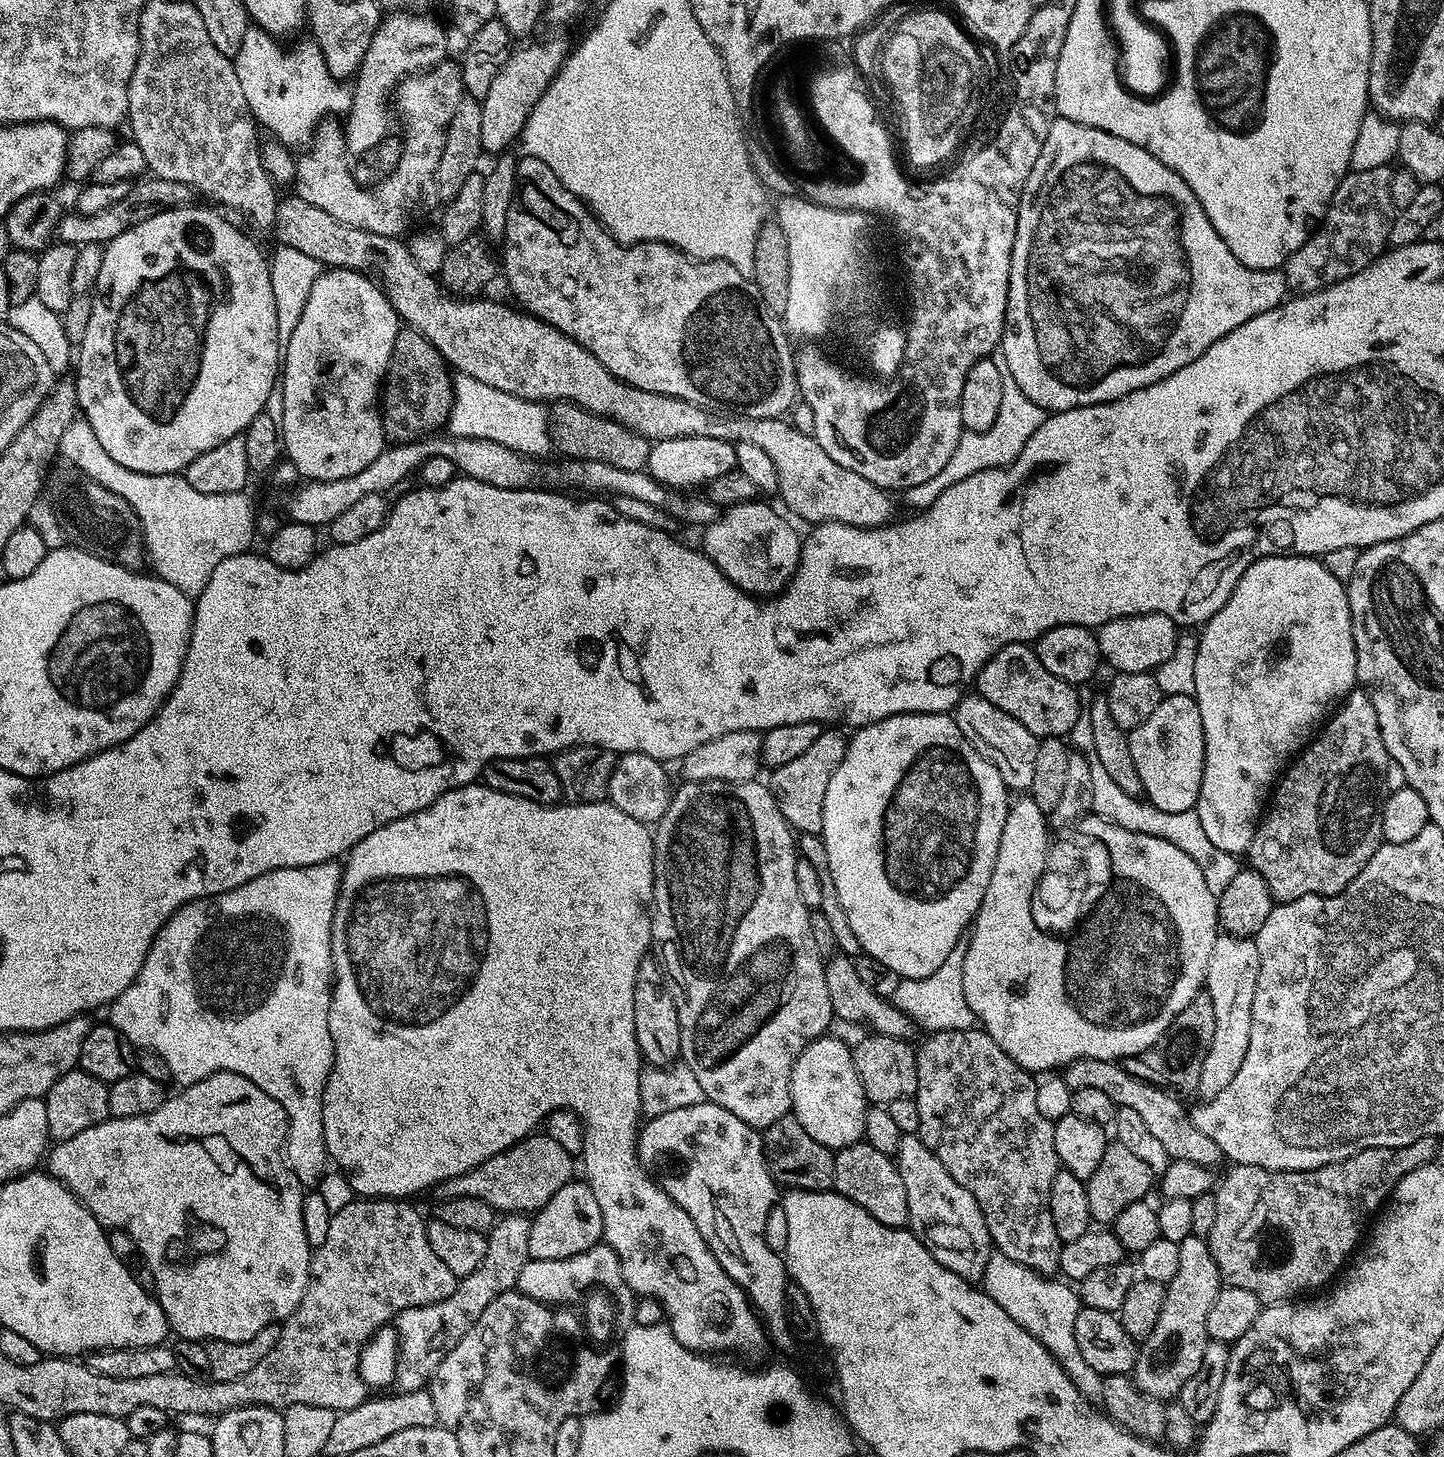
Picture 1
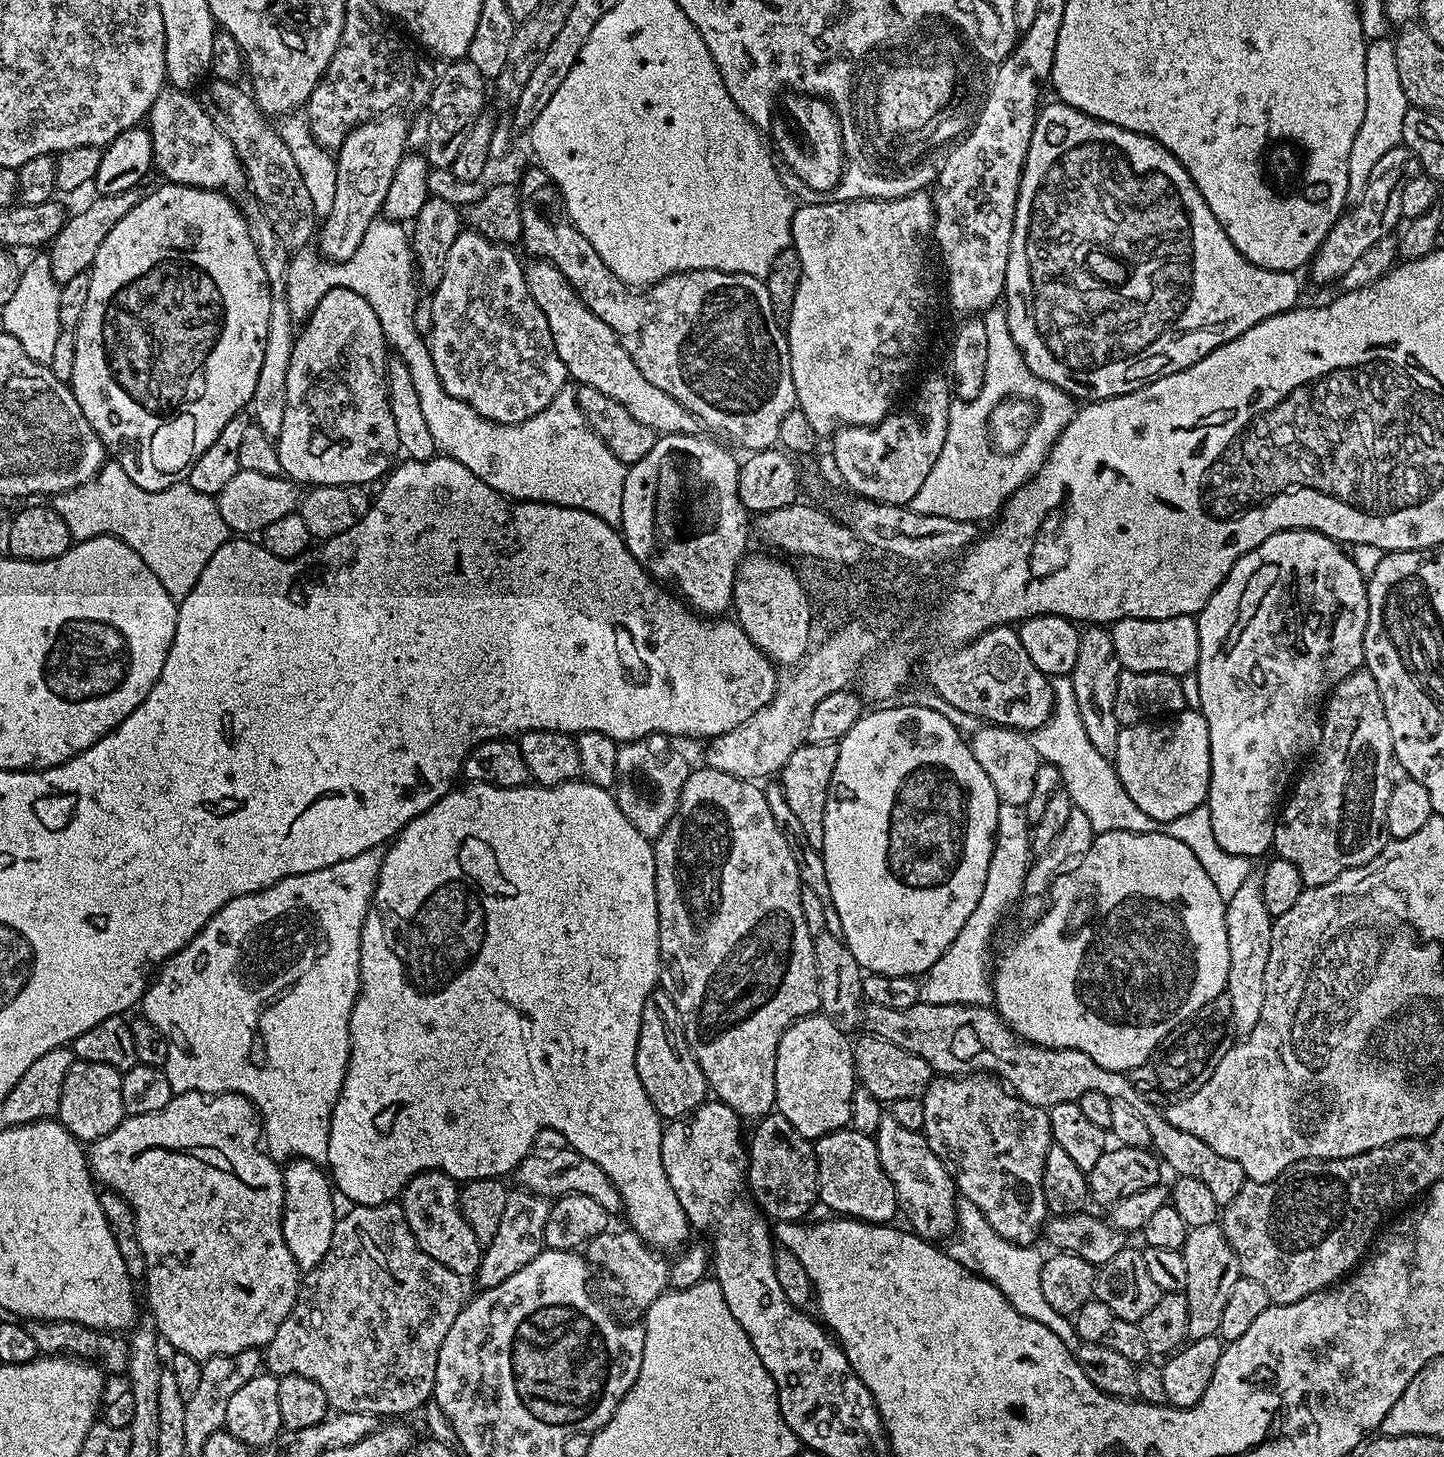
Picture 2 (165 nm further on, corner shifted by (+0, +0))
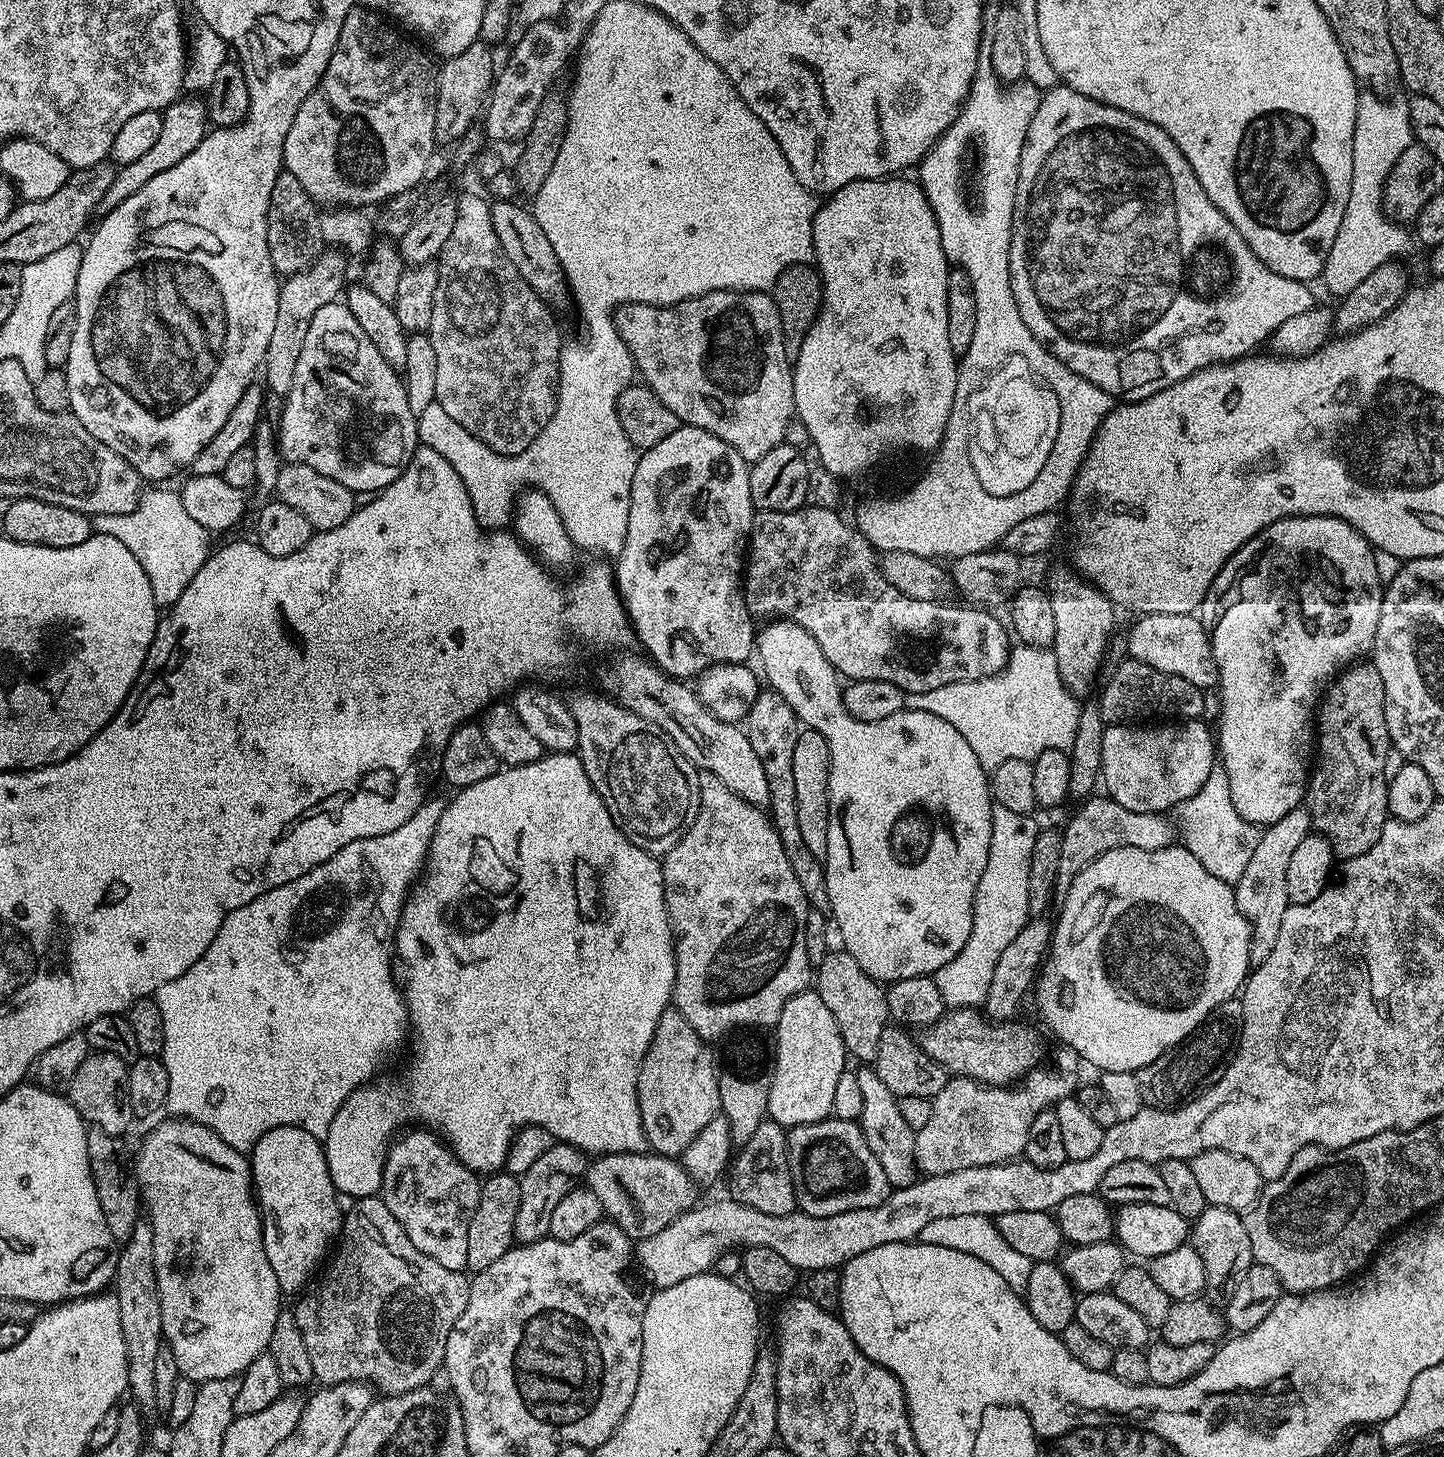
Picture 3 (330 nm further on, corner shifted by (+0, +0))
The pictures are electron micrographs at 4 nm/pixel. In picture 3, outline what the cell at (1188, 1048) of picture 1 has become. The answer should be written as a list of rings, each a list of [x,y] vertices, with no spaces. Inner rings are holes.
[[[1233,998],[1222,1002],[1182,1043],[1166,1050],[1150,1066],[1135,1072],[1145,1105],[1150,1108],[1180,1108],[1198,1098],[1226,1074],[1240,1042],[1244,1005]]]

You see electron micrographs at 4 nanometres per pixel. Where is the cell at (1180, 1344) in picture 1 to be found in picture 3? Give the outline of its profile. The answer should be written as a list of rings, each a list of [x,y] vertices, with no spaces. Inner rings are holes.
[[[1207,1207],[1190,1228],[1190,1243],[1205,1263],[1205,1286],[1203,1295],[1216,1302],[1234,1294],[1234,1286],[1242,1282],[1242,1274],[1254,1263],[1250,1250],[1250,1234],[1246,1234],[1244,1216],[1225,1208]]]

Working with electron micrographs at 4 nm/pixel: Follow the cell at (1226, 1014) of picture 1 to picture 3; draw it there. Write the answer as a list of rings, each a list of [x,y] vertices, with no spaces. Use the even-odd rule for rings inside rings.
[[[1301,806],[1290,810],[1286,818],[1278,818],[1278,822],[1267,825],[1258,838],[1258,846],[1246,865],[1242,878],[1235,884],[1236,905],[1252,927],[1250,938],[1250,965],[1266,962],[1270,950],[1274,950],[1274,942],[1278,939],[1278,929],[1282,927],[1282,914],[1288,909],[1286,894],[1286,869],[1290,866],[1290,854],[1294,854],[1294,846],[1302,843],[1313,831],[1312,819],[1307,807]]]

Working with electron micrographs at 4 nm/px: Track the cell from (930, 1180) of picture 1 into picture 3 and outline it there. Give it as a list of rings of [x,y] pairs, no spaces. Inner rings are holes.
[[[857,1067],[855,1074],[862,1089],[862,1114],[858,1123],[866,1138],[866,1146],[870,1146],[870,1150],[878,1158],[882,1174],[886,1174],[893,1189],[910,1186],[918,1179],[916,1133],[910,1126],[906,1126],[906,1121],[898,1110],[898,1098],[882,1082],[882,1078],[878,1078],[875,1067]]]

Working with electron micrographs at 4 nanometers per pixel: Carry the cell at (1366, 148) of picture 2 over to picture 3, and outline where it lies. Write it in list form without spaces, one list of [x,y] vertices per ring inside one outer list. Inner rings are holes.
[[[1364,90],[1359,93],[1356,102],[1356,121],[1354,122],[1354,174],[1350,178],[1350,198],[1346,201],[1346,214],[1342,214],[1342,226],[1338,226],[1338,238],[1334,238],[1334,246],[1330,246],[1330,254],[1326,258],[1322,273],[1322,281],[1324,280],[1325,286],[1336,295],[1336,298],[1343,298],[1346,294],[1350,294],[1360,282],[1365,281],[1370,274],[1374,274],[1374,270],[1378,270],[1378,266],[1399,261],[1401,259],[1400,255],[1408,248],[1408,236],[1410,240],[1409,229],[1407,232],[1404,229],[1407,227],[1389,220],[1388,216],[1384,213],[1384,183],[1388,180],[1390,170],[1394,170],[1394,162],[1398,162],[1398,158],[1402,158],[1402,152],[1414,142],[1412,123],[1410,122],[1410,114],[1408,113],[1408,100],[1404,98],[1402,100],[1383,100],[1380,96],[1383,95],[1377,94],[1372,90]]]

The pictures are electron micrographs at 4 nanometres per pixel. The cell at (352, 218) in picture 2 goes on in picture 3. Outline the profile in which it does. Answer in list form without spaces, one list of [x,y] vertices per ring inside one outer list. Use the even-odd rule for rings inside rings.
[[[324,250],[311,266],[300,273],[289,275],[281,283],[278,294],[278,315],[274,321],[274,330],[270,333],[270,346],[266,346],[262,365],[262,380],[264,376],[263,383],[271,395],[273,392],[274,395],[280,396],[279,398],[287,397],[290,386],[294,382],[294,370],[298,367],[298,358],[302,358],[302,342],[306,342],[306,334],[310,331],[310,318],[314,318],[314,314],[318,314],[318,310],[322,310],[322,306],[337,303],[339,296],[336,295],[339,292],[341,295],[345,291],[346,279],[344,280],[344,275],[348,272],[347,262],[349,263],[345,253],[339,250]]]

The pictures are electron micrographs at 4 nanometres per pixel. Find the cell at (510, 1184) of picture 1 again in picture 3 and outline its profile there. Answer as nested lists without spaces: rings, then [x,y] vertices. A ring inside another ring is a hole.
[[[651,1150],[647,1152],[606,1152],[597,1155],[589,1163],[586,1186],[594,1190],[598,1202],[602,1202],[605,1217],[615,1222],[633,1242],[645,1240],[653,1234],[659,1234],[661,1230],[666,1230],[666,1226],[670,1226],[674,1218],[697,1207],[698,1204],[698,1199],[696,1200],[697,1181],[693,1180],[691,1174],[685,1170],[683,1163],[670,1156],[658,1156]]]

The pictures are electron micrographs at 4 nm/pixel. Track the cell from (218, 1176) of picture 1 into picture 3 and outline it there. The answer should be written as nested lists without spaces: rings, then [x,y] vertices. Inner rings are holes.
[[[167,1118],[157,1128],[152,1128],[144,1136],[140,1149],[134,1152],[134,1175],[140,1185],[140,1198],[146,1209],[147,1223],[152,1225],[154,1234],[154,1274],[158,1278],[158,1294],[162,1306],[162,1330],[166,1346],[174,1354],[174,1362],[178,1366],[181,1377],[195,1380],[197,1385],[214,1378],[230,1378],[240,1376],[254,1362],[254,1358],[265,1355],[268,1343],[274,1334],[274,1322],[278,1322],[278,1314],[282,1311],[282,1293],[278,1286],[278,1277],[270,1267],[270,1258],[266,1258],[266,1246],[262,1238],[260,1210],[254,1199],[252,1186],[252,1166],[245,1153],[234,1150],[234,1146],[226,1146],[214,1130],[202,1126],[193,1120],[183,1118]]]

